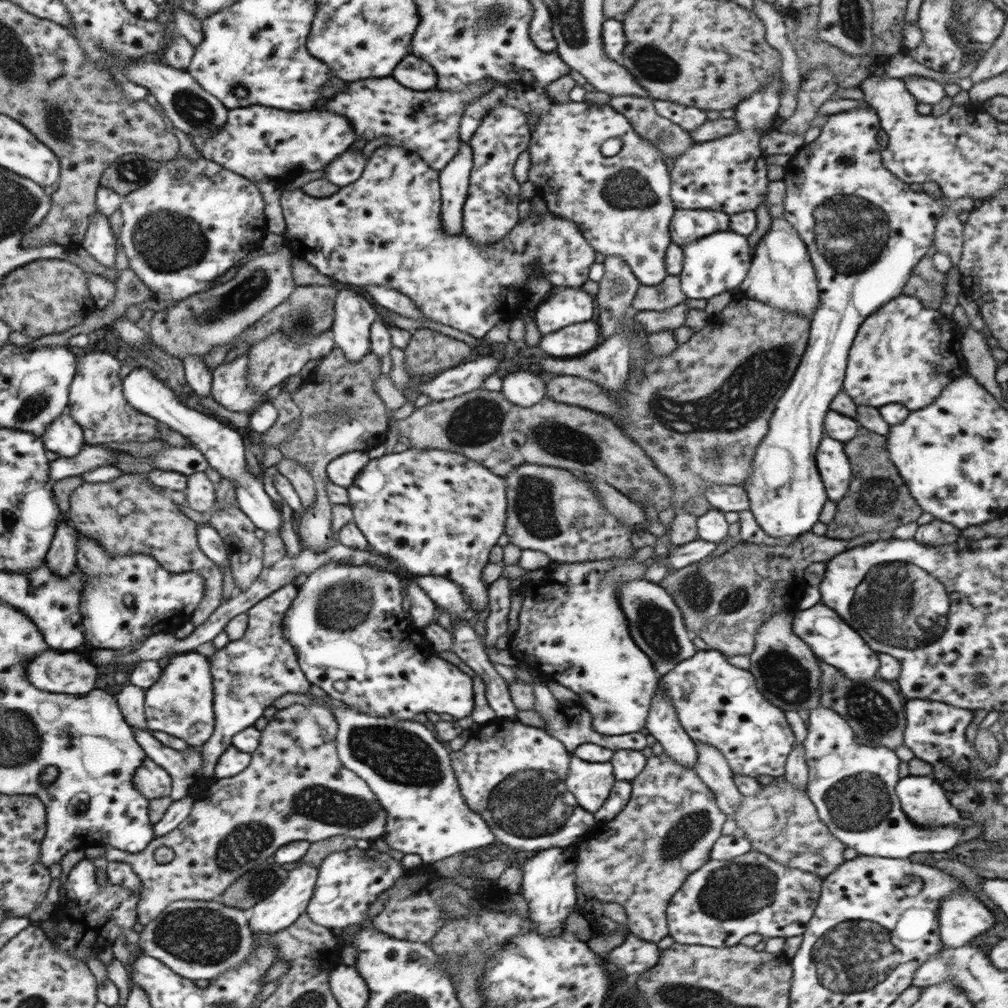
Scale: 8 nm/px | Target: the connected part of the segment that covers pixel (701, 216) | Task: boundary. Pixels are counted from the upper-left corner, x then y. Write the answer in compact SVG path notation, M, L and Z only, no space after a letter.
M680 210L673 215L670 223L671 242L680 248L700 238L718 232L729 231L730 215L718 210Z

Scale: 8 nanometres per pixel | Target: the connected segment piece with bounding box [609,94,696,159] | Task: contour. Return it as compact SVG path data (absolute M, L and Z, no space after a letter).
M633 94L613 96L609 105L630 121L633 129L662 152L663 158L677 158L692 148L692 135L672 121L660 116L653 99Z

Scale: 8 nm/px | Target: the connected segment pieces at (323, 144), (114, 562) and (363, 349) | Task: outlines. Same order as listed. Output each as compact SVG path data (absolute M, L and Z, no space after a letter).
M251 104L247 107L229 109L228 118L220 132L213 134L210 138L201 138L201 136L190 136L190 138L206 160L216 161L216 164L222 164L223 168L246 177L254 184L262 181L284 186L302 173L315 172L328 167L339 154L353 144L355 132L353 132L351 121L329 110L326 110L324 114L322 112L324 110L314 110L308 114L308 112L284 111L261 104Z
M77 533L76 565L85 582L80 608L84 614L86 648L138 649L151 636L172 634L178 627L191 622L196 608L206 596L206 580L199 572L172 573L147 554L114 556L97 540Z
M351 289L337 290L334 297L334 320L331 324L335 346L341 348L349 361L359 361L371 352L370 329L379 315L375 308L359 293Z

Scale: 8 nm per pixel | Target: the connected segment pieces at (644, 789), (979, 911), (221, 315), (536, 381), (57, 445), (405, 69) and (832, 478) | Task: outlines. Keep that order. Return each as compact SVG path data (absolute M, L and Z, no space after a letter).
M664 752L660 755L653 755L647 758L647 763L642 769L642 772L631 780L631 798L626 806L609 821L599 822L595 830L591 830L585 836L580 838L579 847L575 851L576 866L575 866L575 882L584 891L587 900L594 898L599 900L602 904L605 902L616 902L624 908L627 914L627 928L632 935L642 940L658 943L664 937L669 936L670 930L667 923L667 906L670 899L675 895L675 892L679 890L682 883L687 879L689 874L692 874L695 870L698 870L703 864L709 862L711 848L721 835L722 825L726 819L726 815L720 810L720 807L716 804L716 798L712 794L712 790L709 790L704 784L704 781L698 776L695 769L682 766L675 763L675 760L668 756L668 753Z
M963 890L939 902L940 939L952 948L960 948L994 927L992 911L976 896Z
M285 246L272 254L264 252L242 265L228 282L156 312L148 326L152 342L181 360L186 355L203 358L214 347L232 343L244 330L258 323L262 316L283 304L292 294L296 288L291 269L292 257Z
M522 368L502 378L501 393L516 406L534 406L545 397L545 383L536 369Z
M65 410L49 425L42 440L48 450L68 459L79 455L83 451L83 445L86 444L83 428L80 428L69 410Z
M412 53L396 65L391 76L406 88L415 91L427 91L434 88L439 79L435 68L427 60Z
M824 433L819 445L815 457L817 467L827 497L837 503L849 491L852 476L851 462L844 452L845 443Z

